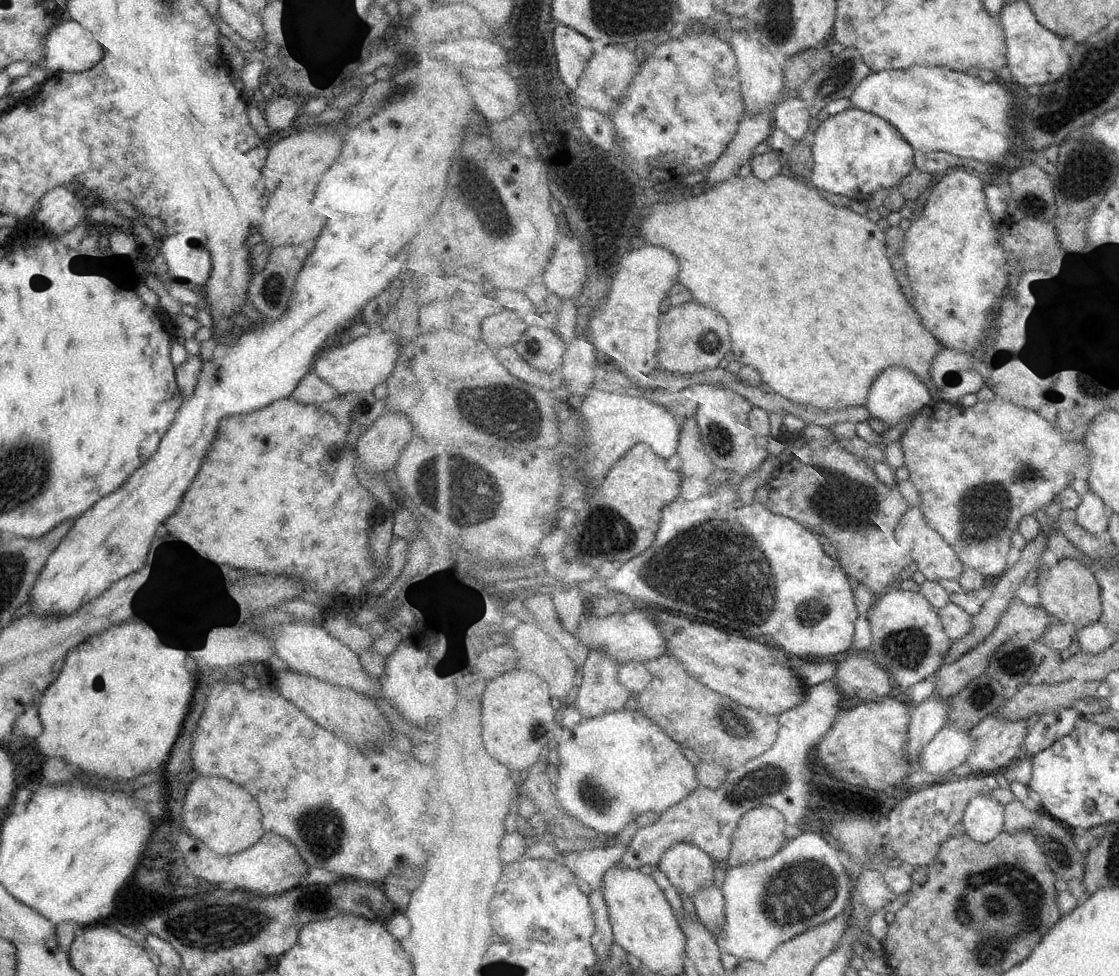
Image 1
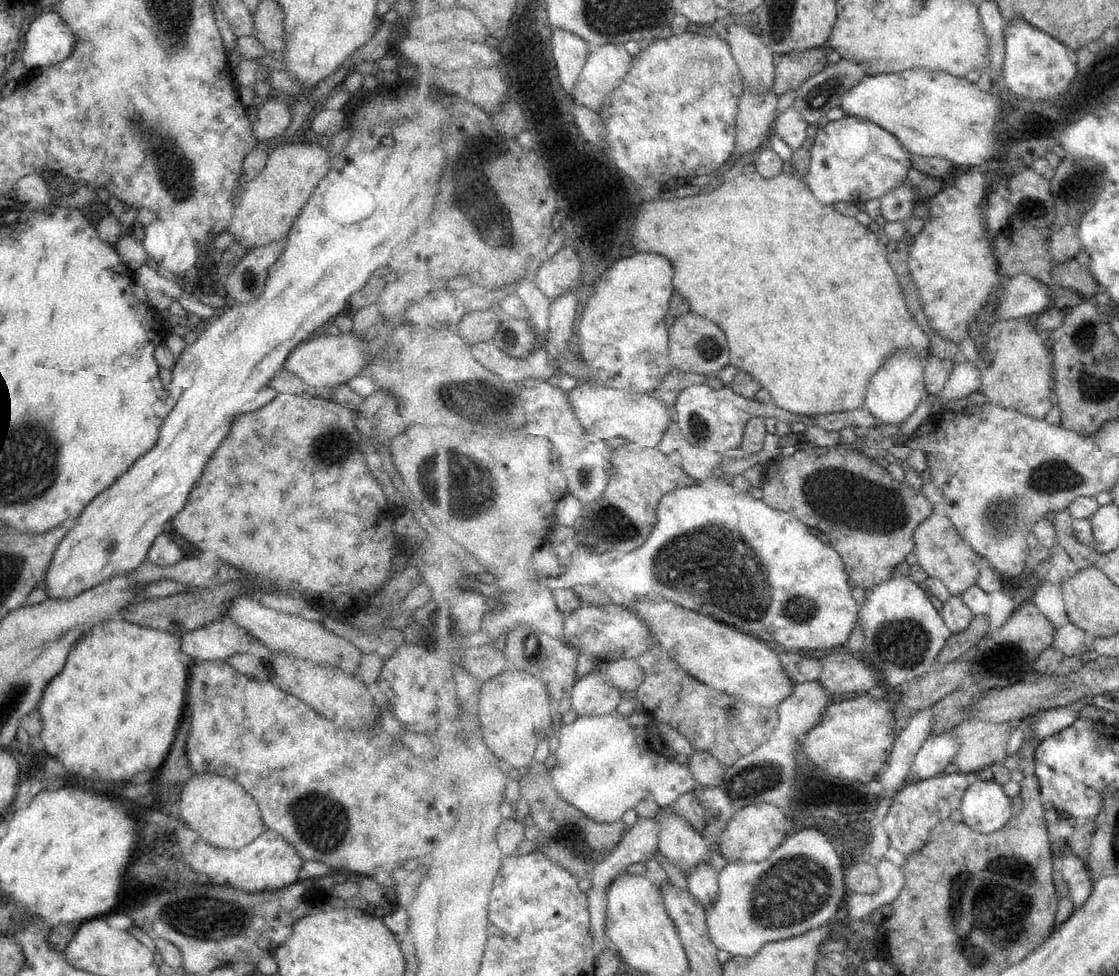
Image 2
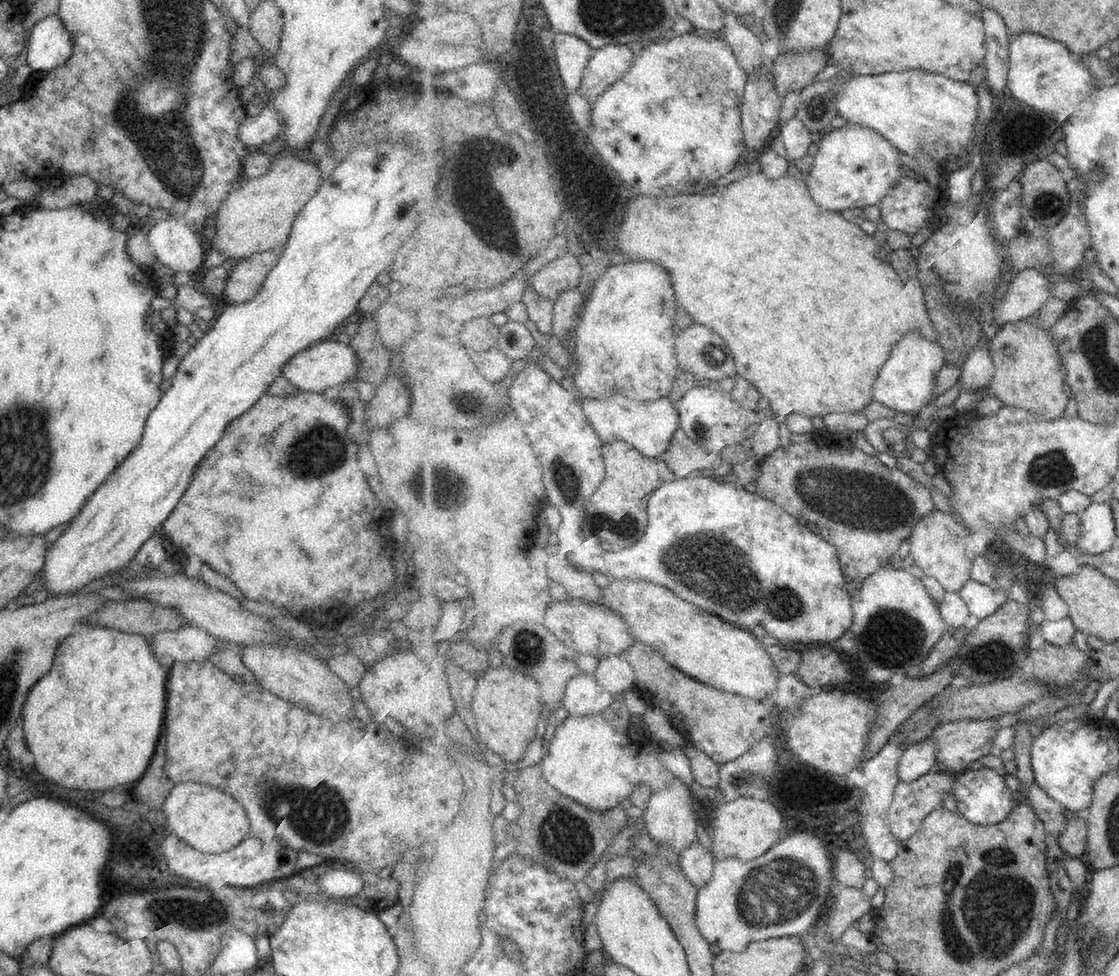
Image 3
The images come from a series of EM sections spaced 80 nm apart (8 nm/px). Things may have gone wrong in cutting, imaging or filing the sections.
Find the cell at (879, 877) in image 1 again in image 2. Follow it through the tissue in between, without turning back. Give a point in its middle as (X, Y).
(863, 879)

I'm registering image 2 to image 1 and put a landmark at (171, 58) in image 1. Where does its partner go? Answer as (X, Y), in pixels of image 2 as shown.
(171, 63)

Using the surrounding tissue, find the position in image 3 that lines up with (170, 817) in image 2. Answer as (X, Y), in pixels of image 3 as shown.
(155, 821)

